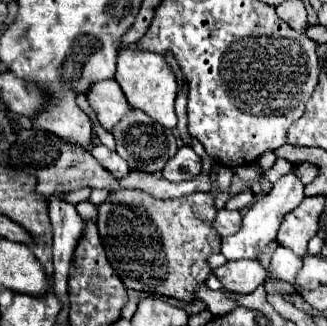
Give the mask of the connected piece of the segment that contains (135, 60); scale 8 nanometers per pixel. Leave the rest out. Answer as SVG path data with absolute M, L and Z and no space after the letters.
M122 49L116 61L116 75L114 79L122 85L122 91L128 103L146 115L150 115L160 125L174 129L176 127L176 113L174 113L174 99L176 99L176 77L166 61L158 53L144 53L138 49Z

